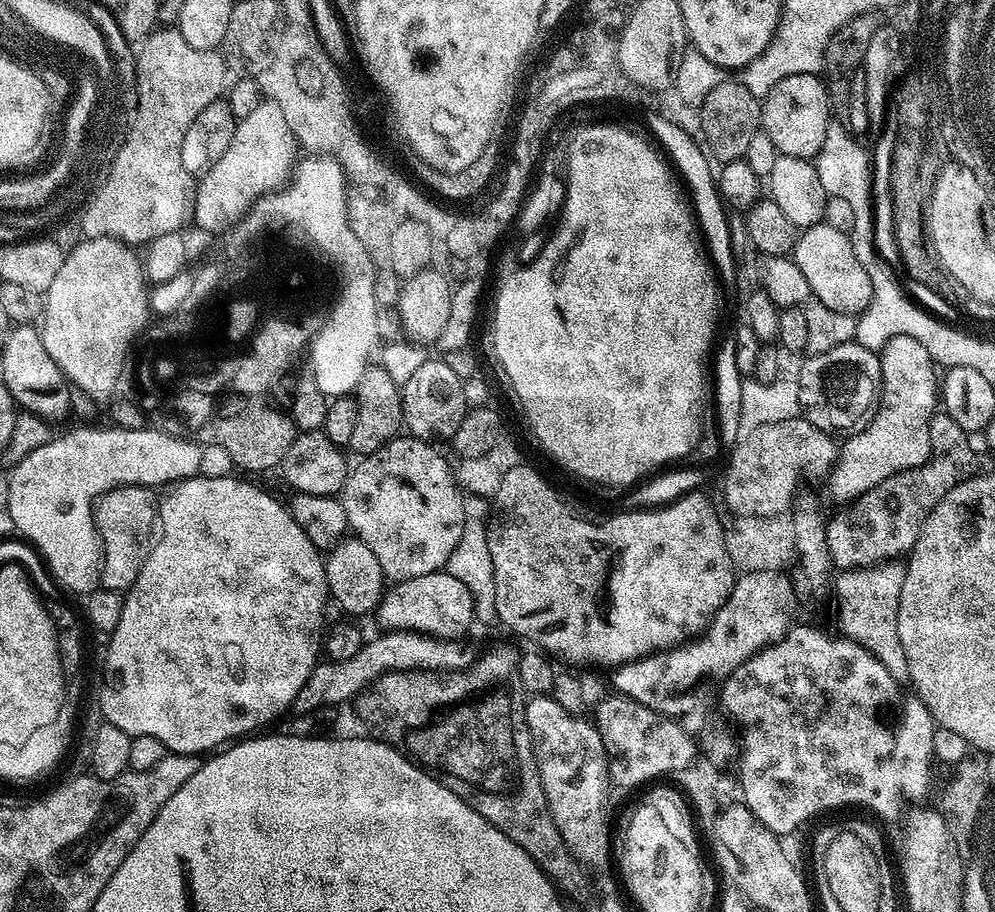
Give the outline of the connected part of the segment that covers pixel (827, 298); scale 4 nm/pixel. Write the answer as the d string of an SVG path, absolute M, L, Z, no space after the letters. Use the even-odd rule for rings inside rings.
M826 223L815 224L813 228L805 228L797 235L796 247L790 256L806 277L812 296L822 302L822 306L830 306L830 310L842 310L851 316L866 310L872 297L872 287L870 278L866 278L866 270L862 270L862 266L858 266L858 258L854 258L849 233L834 230L834 226Z

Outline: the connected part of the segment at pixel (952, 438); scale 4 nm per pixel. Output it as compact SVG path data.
M947 414L933 416L930 424L930 446L932 456L920 468L912 468L909 472L899 472L896 476L886 478L886 482L878 482L874 490L866 490L856 500L851 501L841 512L836 512L827 521L826 542L832 555L833 565L837 569L847 570L849 568L870 568L873 564L882 564L895 561L897 558L907 557L911 552L914 542L918 542L918 534L926 522L926 518L962 482L977 475L976 452L972 449L969 433L954 422Z

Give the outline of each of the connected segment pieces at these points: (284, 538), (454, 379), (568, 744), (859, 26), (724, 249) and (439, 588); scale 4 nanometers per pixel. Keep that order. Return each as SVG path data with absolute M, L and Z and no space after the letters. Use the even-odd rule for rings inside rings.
M207 474L191 476L189 480L177 480L165 492L168 493L161 495L158 500L158 539L149 548L146 562L142 570L138 570L138 578L134 578L134 586L124 593L122 619L110 638L104 664L107 686L101 688L101 717L107 723L118 726L118 730L127 736L158 738L158 742L162 742L169 753L181 752L194 756L211 753L229 742L239 741L263 729L260 728L263 724L278 719L287 708L291 709L295 705L298 690L306 686L306 678L310 678L322 656L326 631L323 607L329 598L328 583L321 549L316 548L306 534L302 534L302 526L294 522L291 511L285 505L283 508L270 493L244 480L235 480L232 476Z
M429 358L401 387L401 421L407 433L418 440L449 441L467 412L463 381L442 358Z
M535 695L525 703L524 720L531 736L532 752L535 754L536 764L540 770L540 781L546 794L548 812L552 822L563 838L564 844L574 846L574 852L591 862L594 870L601 870L608 864L610 858L610 836L608 824L604 816L604 802L606 800L607 756L602 746L601 735L595 725L582 719L582 716L568 712L549 695Z
M875 11L858 14L832 35L824 51L822 79L828 87L828 104L832 107L835 123L853 134L863 133L866 128L865 121L858 111L862 104L860 95L864 87L864 59L870 46L870 38L874 38L874 34L881 26L881 17Z
M659 114L652 115L648 120L648 128L656 135L657 141L655 140L655 143L670 157L675 171L682 177L683 183L690 193L690 203L696 214L696 222L700 225L700 231L719 283L721 285L732 284L736 280L736 260L732 257L732 232L728 229L728 216L724 213L726 204L720 195L714 168L712 172L711 166L713 167L713 165L706 155L705 149L699 148L691 140L690 135L686 134L685 130L676 126L673 122L668 122L666 118Z
M447 570L422 574L422 578L399 581L384 593L374 613L380 619L380 628L401 632L426 632L440 640L465 639L476 620L476 607L470 590Z

